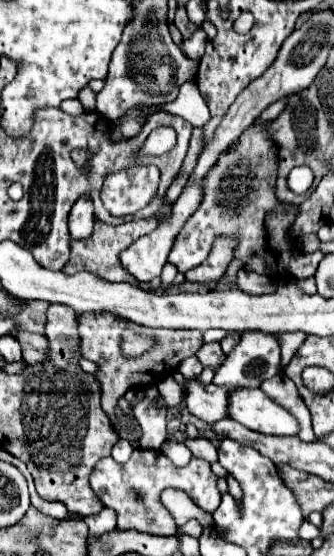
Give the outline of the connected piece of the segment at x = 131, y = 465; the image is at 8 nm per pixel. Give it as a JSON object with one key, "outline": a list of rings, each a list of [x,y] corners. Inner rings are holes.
{"outline":[[[135,449],[131,459],[121,465],[113,461],[113,457],[101,459],[91,473],[91,487],[105,507],[117,511],[117,529],[137,529],[149,535],[175,535],[177,525],[173,517],[167,513],[165,505],[161,505],[161,491],[167,487],[185,491],[203,511],[213,513],[221,503],[221,493],[215,485],[215,473],[209,467],[209,461],[193,457],[189,465],[175,467],[163,453],[151,451],[147,455],[143,449]],[[133,491],[141,493],[141,499],[133,497]]]}

